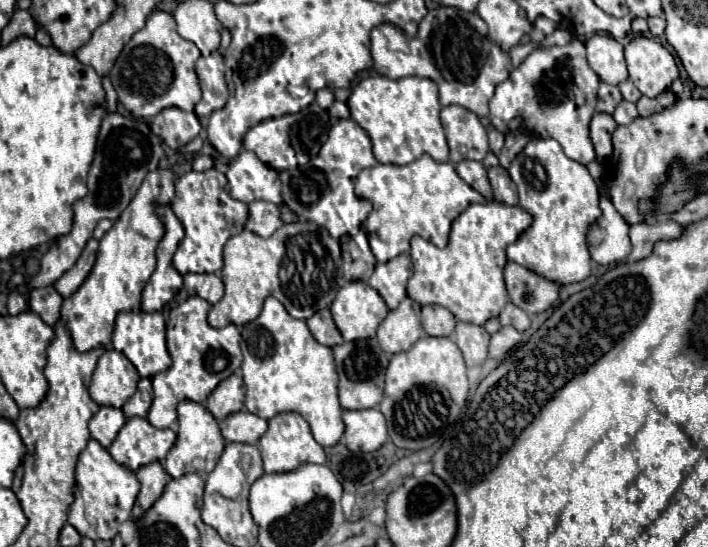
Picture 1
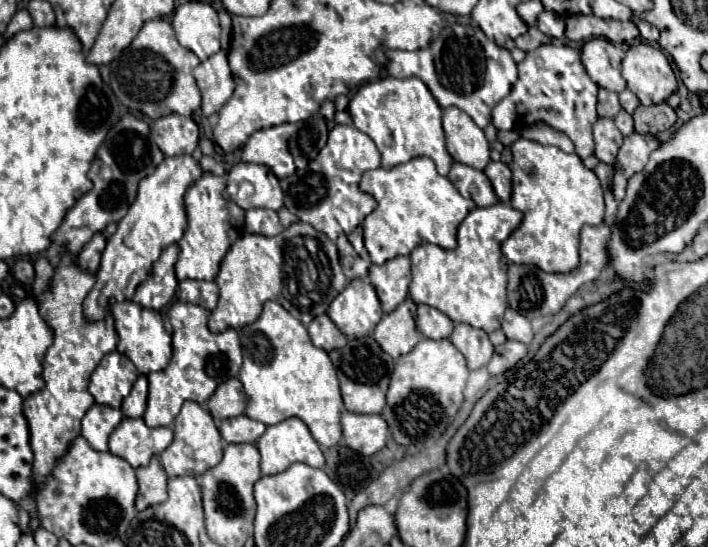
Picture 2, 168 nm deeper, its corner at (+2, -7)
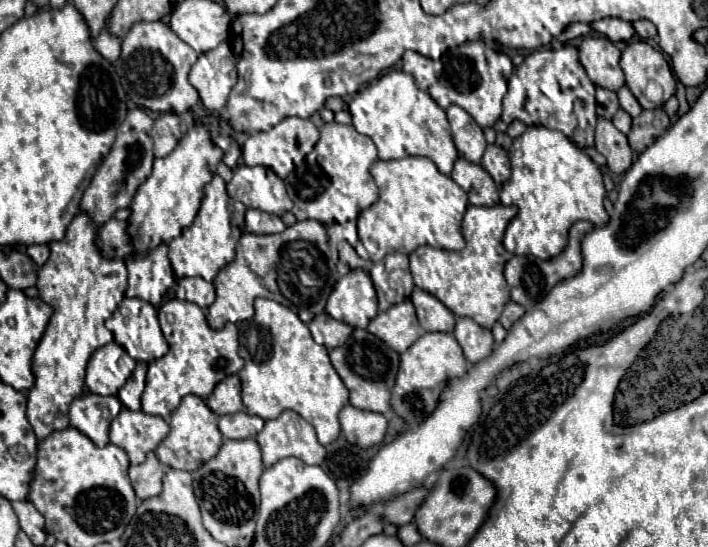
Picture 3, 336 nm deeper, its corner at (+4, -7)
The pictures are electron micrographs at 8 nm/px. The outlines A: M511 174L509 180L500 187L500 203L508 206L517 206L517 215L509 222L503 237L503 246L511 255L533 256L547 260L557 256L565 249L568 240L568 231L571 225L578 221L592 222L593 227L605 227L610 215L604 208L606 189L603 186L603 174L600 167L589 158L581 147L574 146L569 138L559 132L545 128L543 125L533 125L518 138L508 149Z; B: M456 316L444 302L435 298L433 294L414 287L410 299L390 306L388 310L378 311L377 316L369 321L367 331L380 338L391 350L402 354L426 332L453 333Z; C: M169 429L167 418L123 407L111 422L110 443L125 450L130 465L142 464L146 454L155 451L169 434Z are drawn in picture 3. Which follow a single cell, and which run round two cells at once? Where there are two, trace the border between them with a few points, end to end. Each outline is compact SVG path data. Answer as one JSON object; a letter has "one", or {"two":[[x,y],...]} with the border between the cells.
{"A":"one","B":{"two":[[410,299],[417,321],[426,331]]},"C":"one"}

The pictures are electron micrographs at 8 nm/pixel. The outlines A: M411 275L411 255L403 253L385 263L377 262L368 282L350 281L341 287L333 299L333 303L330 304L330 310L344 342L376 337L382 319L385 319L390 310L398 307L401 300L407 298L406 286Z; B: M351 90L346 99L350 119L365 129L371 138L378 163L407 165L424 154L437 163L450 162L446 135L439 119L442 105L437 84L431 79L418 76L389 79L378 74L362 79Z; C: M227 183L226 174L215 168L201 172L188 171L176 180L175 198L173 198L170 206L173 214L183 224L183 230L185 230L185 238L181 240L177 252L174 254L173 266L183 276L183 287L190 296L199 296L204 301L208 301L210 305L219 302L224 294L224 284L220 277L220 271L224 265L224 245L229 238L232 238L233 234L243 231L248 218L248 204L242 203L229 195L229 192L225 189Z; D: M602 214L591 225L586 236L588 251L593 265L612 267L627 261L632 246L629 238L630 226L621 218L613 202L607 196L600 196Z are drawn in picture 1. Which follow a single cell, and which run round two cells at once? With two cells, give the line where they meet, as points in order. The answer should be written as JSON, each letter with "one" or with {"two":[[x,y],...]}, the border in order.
{"A":{"two":[[368,282],[380,296],[389,310]]},"B":"one","C":{"two":[[219,274],[215,272],[187,272],[183,276]]},"D":"one"}

